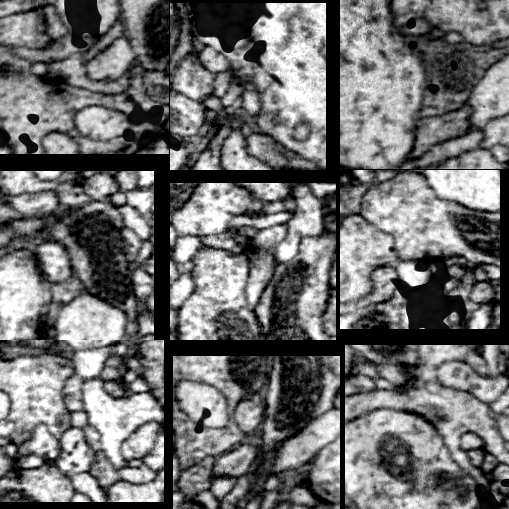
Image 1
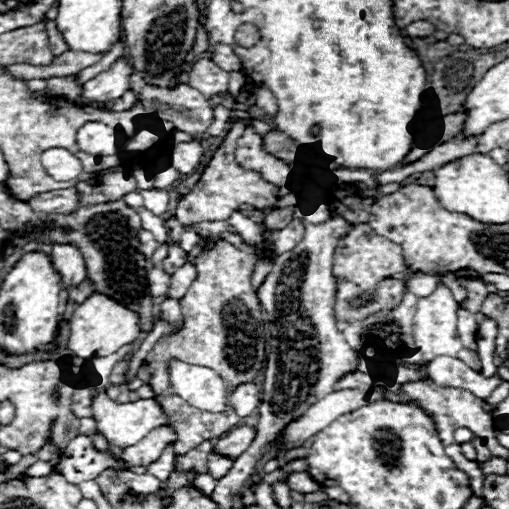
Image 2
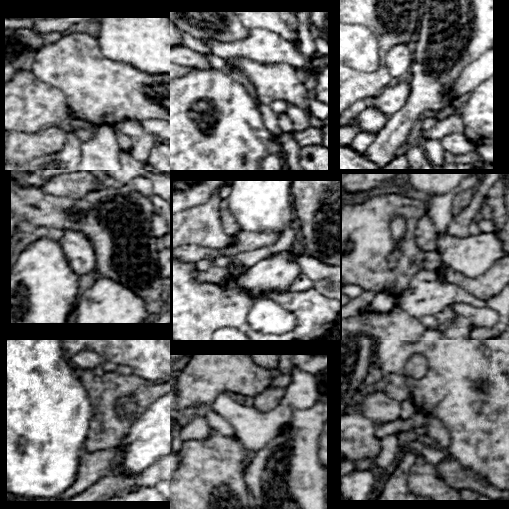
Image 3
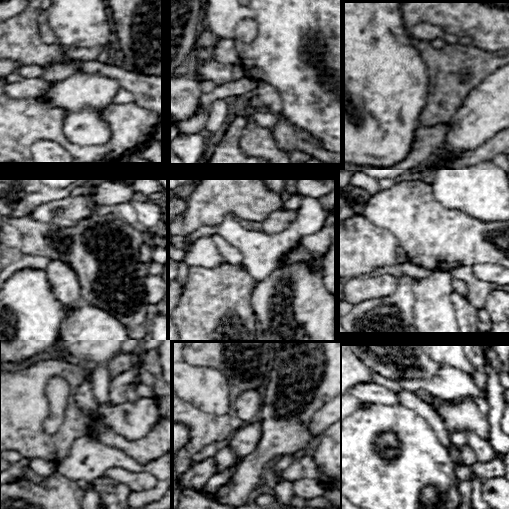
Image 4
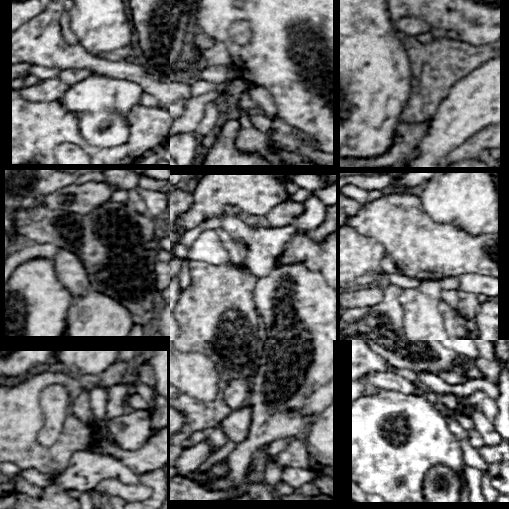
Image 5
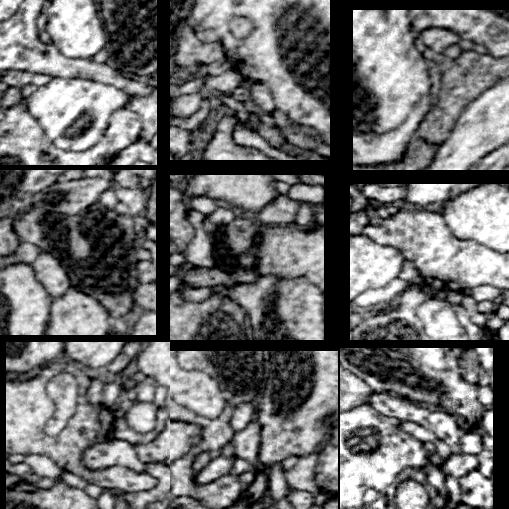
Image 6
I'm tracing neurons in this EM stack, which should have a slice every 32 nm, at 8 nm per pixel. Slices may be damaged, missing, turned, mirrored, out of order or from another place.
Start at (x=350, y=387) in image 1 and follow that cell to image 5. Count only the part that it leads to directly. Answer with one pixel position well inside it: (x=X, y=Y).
(x=386, y=382)

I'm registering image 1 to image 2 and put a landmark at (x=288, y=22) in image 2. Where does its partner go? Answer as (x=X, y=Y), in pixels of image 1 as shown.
(x=274, y=24)

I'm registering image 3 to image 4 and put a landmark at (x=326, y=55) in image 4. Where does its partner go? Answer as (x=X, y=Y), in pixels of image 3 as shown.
(x=496, y=392)

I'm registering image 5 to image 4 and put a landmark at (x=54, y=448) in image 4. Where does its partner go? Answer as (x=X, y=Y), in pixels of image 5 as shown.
(x=50, y=460)

